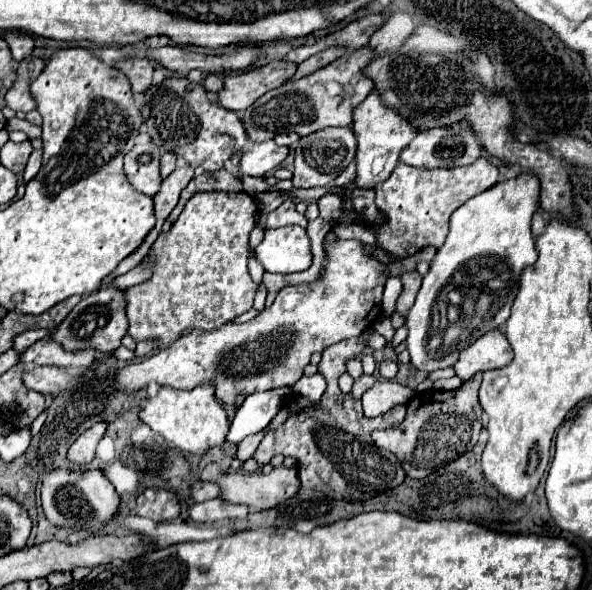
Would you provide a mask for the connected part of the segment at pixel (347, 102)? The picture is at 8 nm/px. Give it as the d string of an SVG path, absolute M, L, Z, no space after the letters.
M369 47L357 49L349 55L347 61L335 61L303 79L287 81L279 89L271 89L259 101L245 111L243 123L247 135L253 143L269 141L279 131L295 131L301 137L311 135L325 127L351 127L353 125L353 109L371 93L373 81L363 75L363 67L377 53Z

